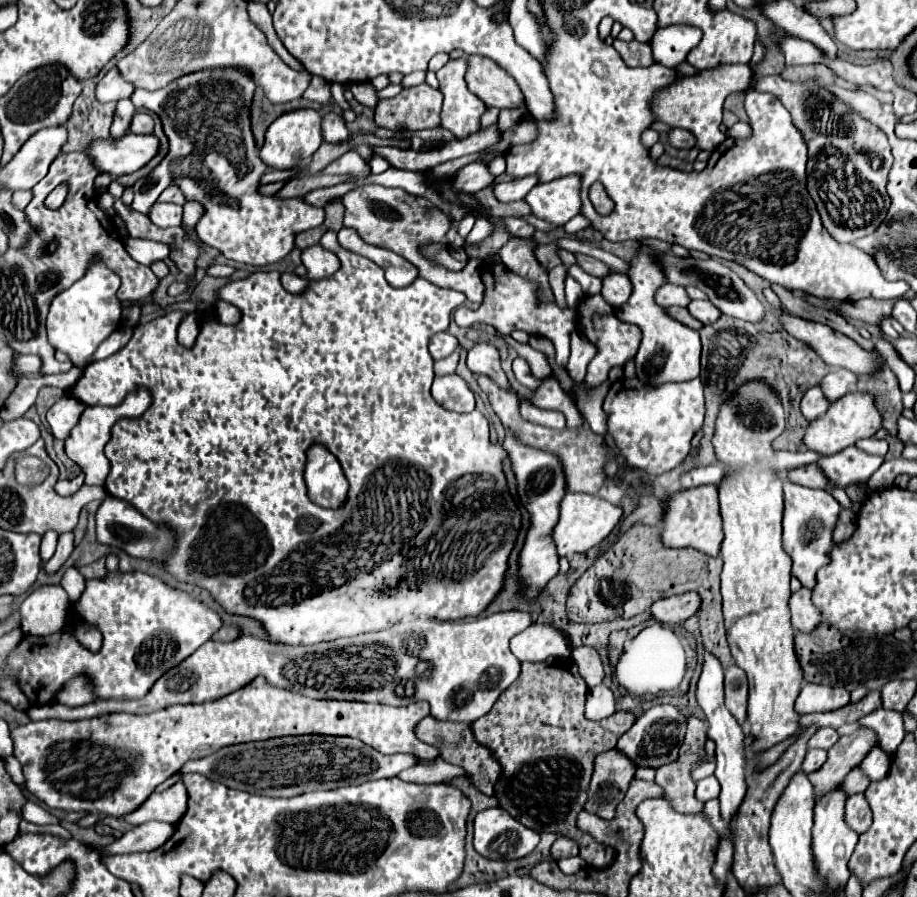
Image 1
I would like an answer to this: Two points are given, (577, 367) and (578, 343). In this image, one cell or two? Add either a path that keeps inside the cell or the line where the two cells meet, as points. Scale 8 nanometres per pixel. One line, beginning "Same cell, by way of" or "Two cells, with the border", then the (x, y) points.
Same cell, by way of (575, 365)

